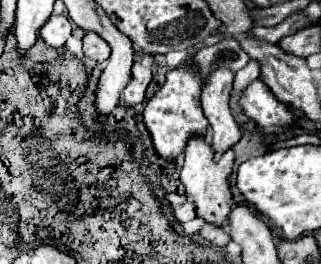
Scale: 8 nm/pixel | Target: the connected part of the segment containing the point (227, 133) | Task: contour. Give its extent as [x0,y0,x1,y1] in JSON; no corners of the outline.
[201,70,241,158]

